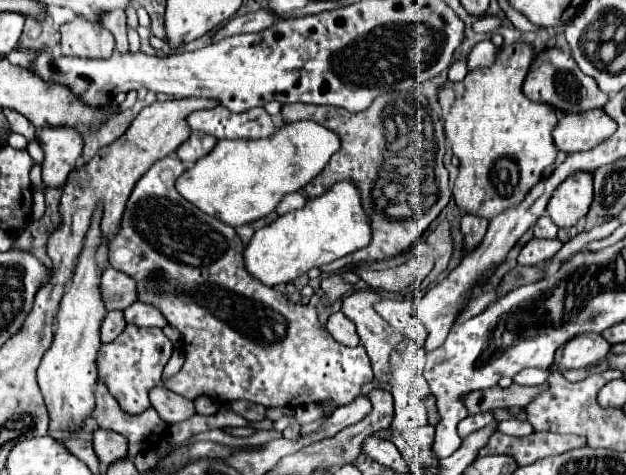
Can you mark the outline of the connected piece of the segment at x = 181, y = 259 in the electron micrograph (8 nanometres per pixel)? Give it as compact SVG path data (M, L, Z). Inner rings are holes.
M176 154L156 160L156 164L152 164L136 182L120 230L110 242L112 268L132 276L138 284L138 300L160 308L168 324L176 326L184 338L186 362L178 374L164 380L164 386L190 400L196 400L198 396L208 396L216 402L250 400L264 408L328 404L336 410L338 406L354 402L362 384L374 380L364 346L348 348L336 342L318 322L312 304L294 304L276 288L262 286L262 282L250 278L242 262L244 244L234 228L198 210L176 192L174 182L184 170L186 168Z

